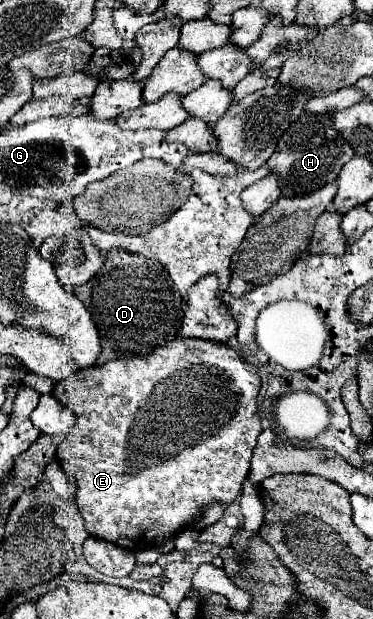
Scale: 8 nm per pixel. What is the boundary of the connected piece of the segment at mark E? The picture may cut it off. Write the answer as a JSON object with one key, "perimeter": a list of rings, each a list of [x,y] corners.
{"perimeter":[[[175,339],[175,341],[169,341],[165,347],[157,347],[145,357],[107,361],[105,365],[93,365],[89,369],[79,369],[67,379],[57,381],[53,387],[53,397],[59,399],[65,407],[69,407],[77,417],[77,423],[71,427],[71,431],[65,435],[65,439],[57,447],[57,459],[61,467],[65,469],[65,473],[77,485],[77,503],[85,519],[87,531],[93,537],[111,541],[119,547],[141,549],[143,545],[137,539],[173,537],[179,531],[183,531],[183,527],[189,525],[191,517],[201,507],[209,503],[217,501],[217,503],[231,505],[241,491],[241,483],[247,479],[247,473],[251,467],[251,453],[253,453],[253,447],[257,445],[259,433],[263,431],[261,417],[257,415],[259,389],[261,389],[261,377],[257,373],[257,367],[247,363],[237,353],[237,349],[229,347],[227,343],[209,343],[209,339]]]}

